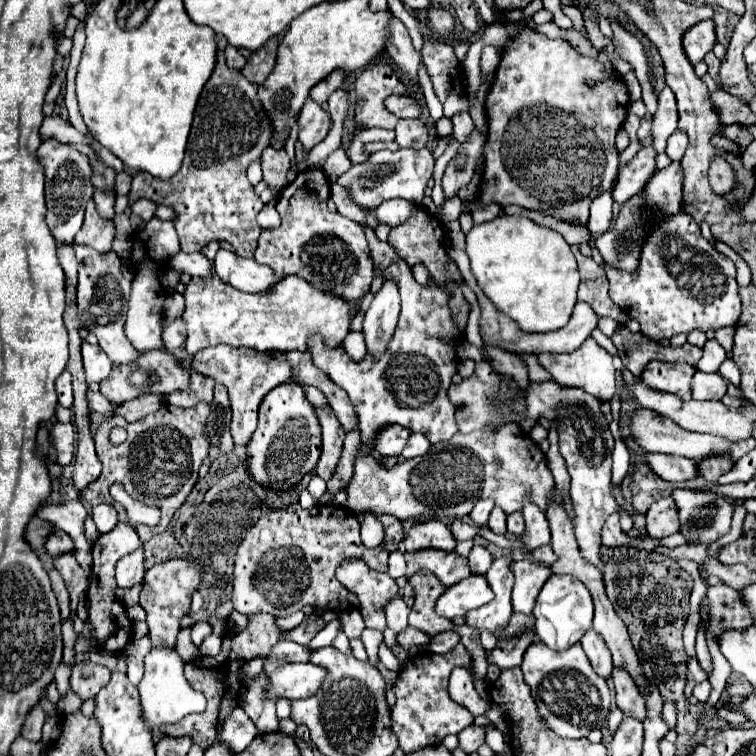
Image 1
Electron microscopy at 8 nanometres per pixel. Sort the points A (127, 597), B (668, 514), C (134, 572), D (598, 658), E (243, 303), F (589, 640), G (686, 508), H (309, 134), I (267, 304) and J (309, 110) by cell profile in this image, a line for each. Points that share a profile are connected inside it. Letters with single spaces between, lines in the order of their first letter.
A
B
C
D F
E I
G
H J

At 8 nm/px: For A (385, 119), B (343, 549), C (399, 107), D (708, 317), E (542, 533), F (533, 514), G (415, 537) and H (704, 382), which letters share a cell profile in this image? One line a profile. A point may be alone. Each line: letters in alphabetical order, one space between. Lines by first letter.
A
B
C
D
E F
G
H

